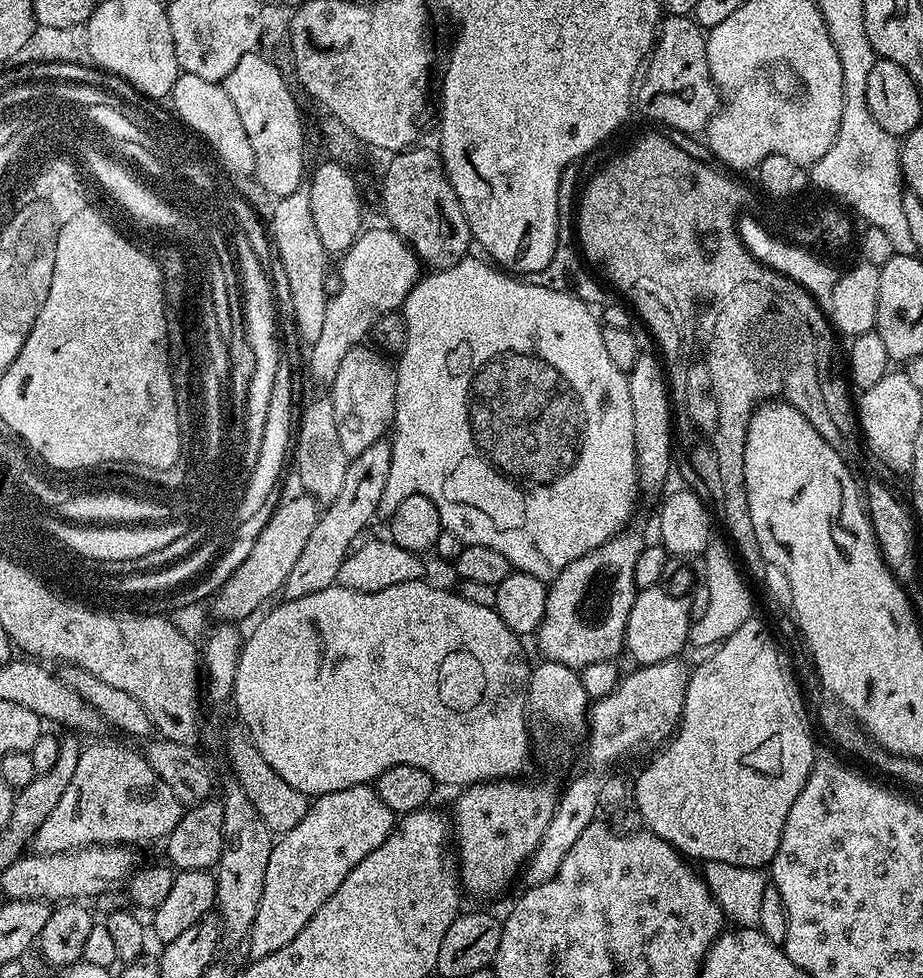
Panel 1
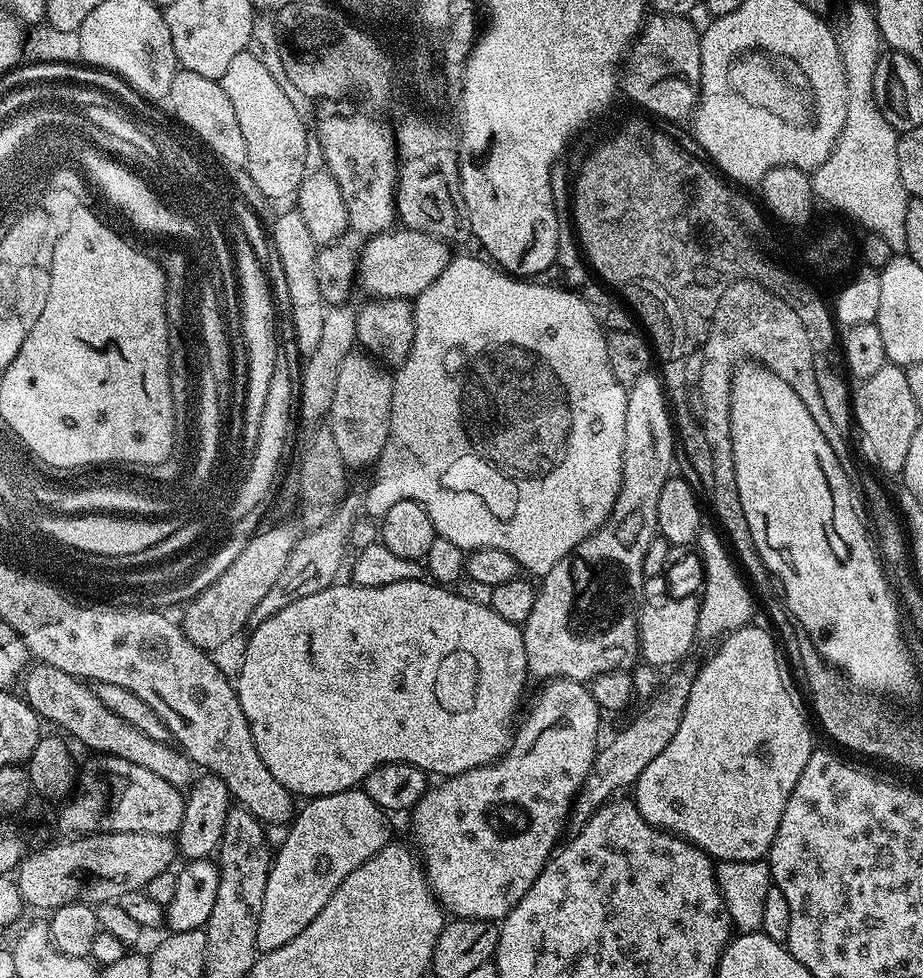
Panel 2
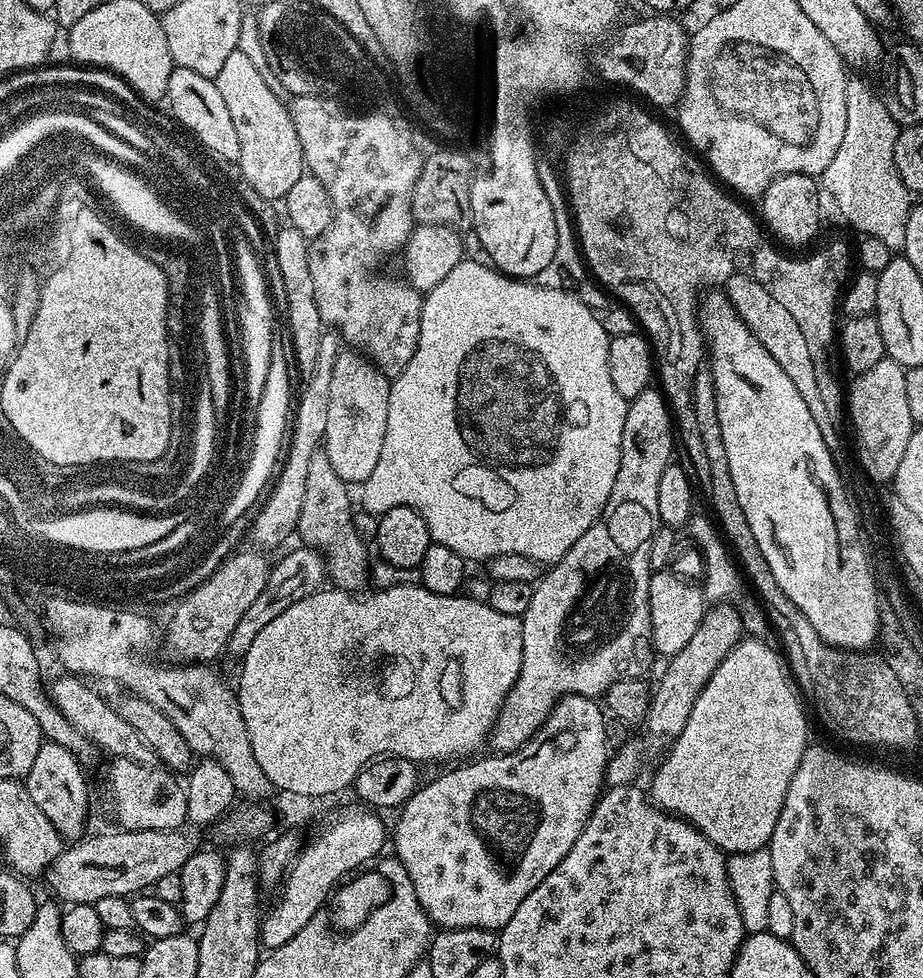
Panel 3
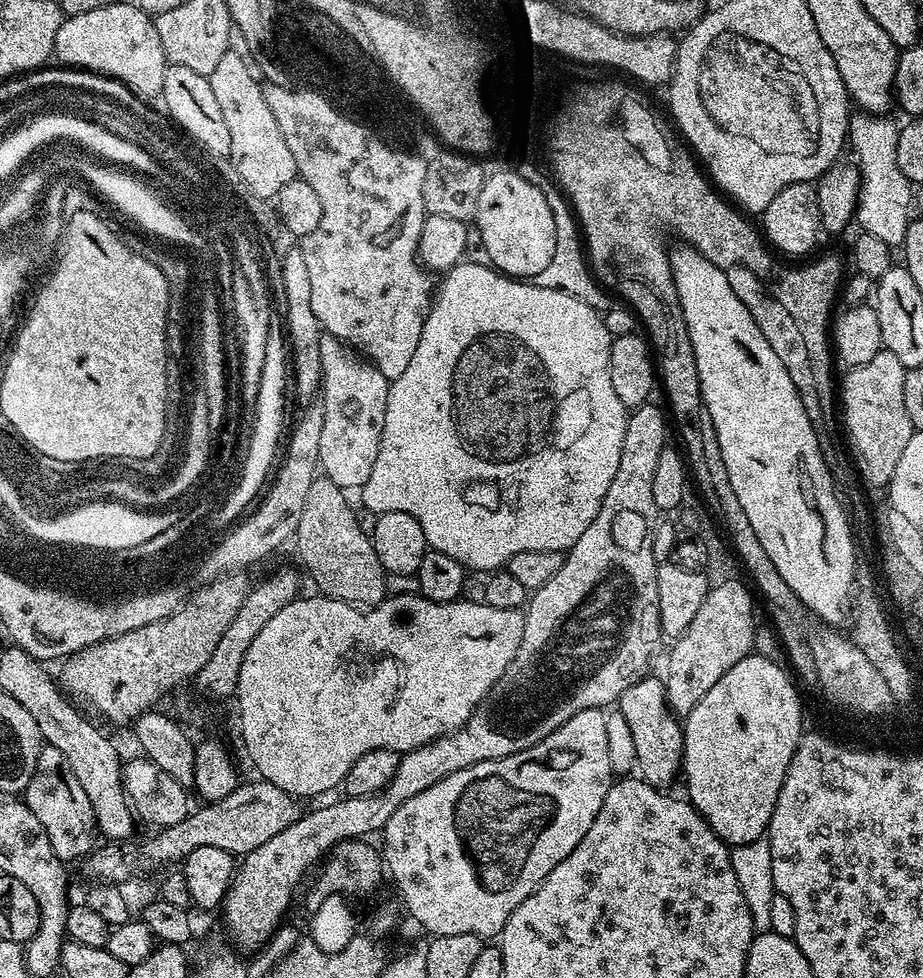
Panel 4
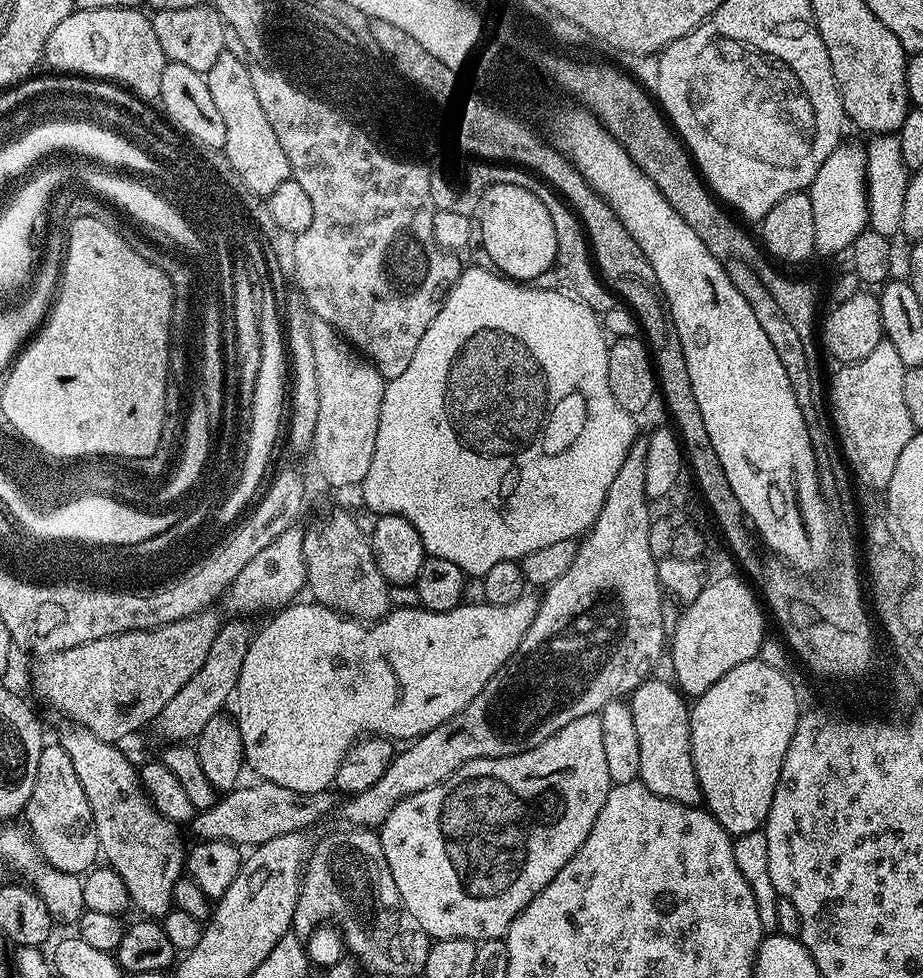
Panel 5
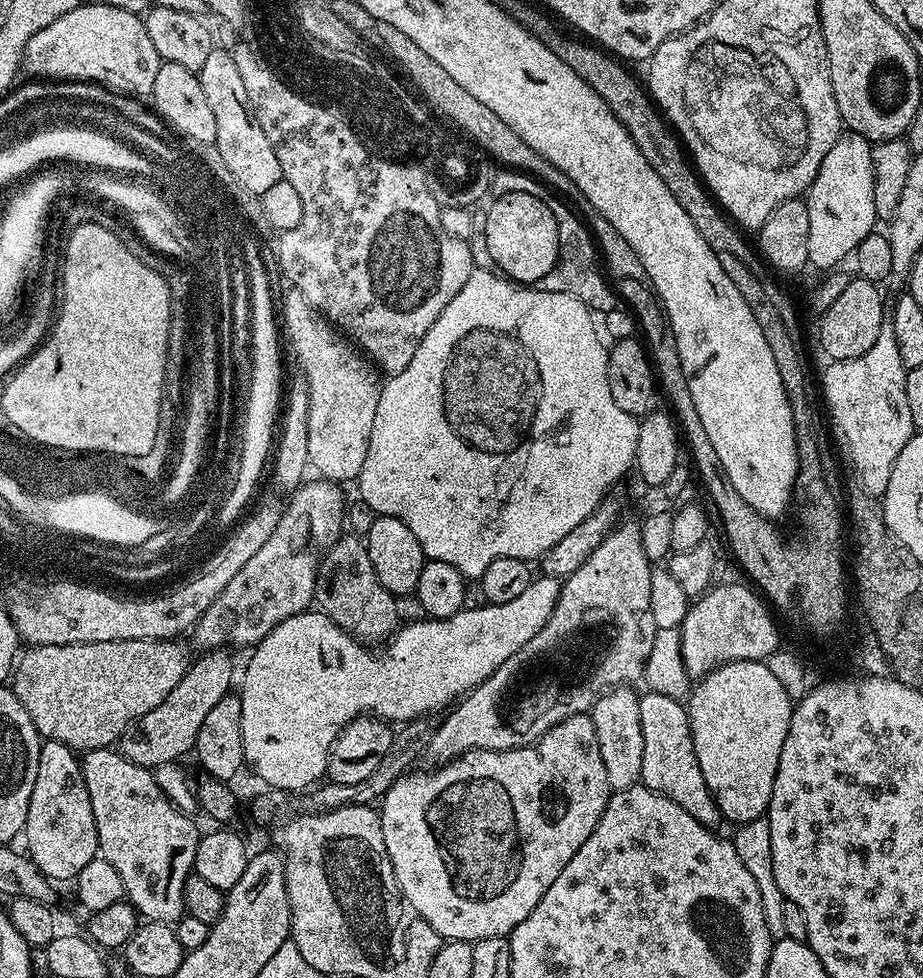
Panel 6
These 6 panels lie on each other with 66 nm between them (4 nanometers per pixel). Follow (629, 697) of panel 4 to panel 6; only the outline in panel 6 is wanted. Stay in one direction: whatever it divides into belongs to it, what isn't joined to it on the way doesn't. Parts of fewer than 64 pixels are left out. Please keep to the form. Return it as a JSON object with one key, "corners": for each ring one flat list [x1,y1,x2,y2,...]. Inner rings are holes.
{"corners":[[645,691,640,696,638,718,642,722,642,783,650,791,663,792,678,802,678,806,682,806,686,814,698,818,698,822,709,826,721,823,720,811,706,786,706,778,702,778,702,766,698,766,694,754,687,707,674,698,666,698,666,694]]}

